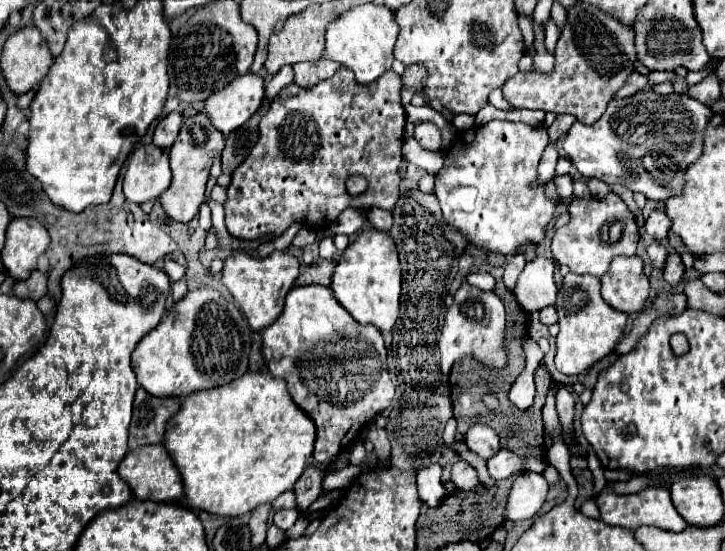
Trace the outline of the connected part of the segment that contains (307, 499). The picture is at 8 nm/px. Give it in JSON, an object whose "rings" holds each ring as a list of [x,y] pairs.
{"rings":[[[309,465],[303,475],[299,477],[299,481],[295,483],[293,487],[293,493],[295,493],[295,503],[297,503],[297,509],[299,511],[305,511],[321,493],[321,483],[323,483],[323,477],[325,477],[325,471]]]}

